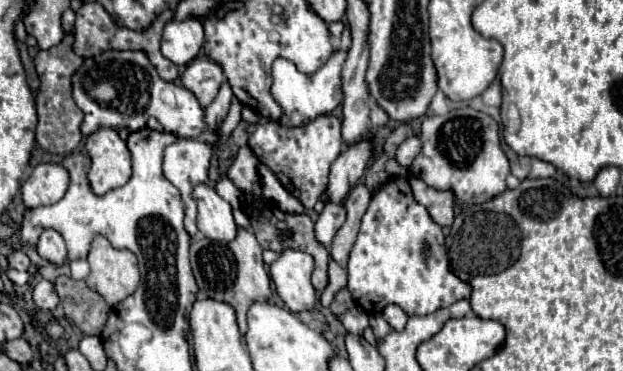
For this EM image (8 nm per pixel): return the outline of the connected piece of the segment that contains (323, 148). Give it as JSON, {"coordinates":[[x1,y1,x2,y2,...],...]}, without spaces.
{"coordinates":[[322,115,312,123,296,129,282,127,276,121,264,121,254,127,248,145,258,161,272,169,284,189,292,193,298,201,302,201,306,209,312,209,328,185,330,165,342,153,340,127,340,119,336,119,334,115]]}

